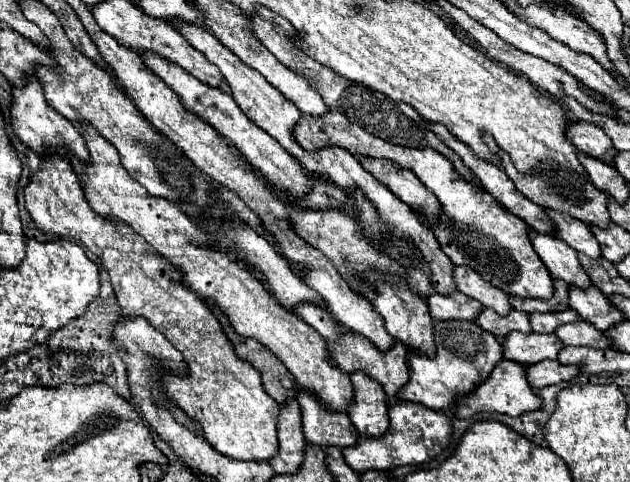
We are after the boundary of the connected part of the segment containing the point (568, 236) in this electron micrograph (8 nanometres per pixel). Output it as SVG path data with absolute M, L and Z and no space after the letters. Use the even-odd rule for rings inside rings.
M547 211L547 213L555 221L559 239L563 239L575 251L579 251L579 253L583 253L583 255L587 255L591 259L601 257L599 243L595 241L595 235L591 233L589 225L585 225L583 221L577 221L575 217L571 217L567 213L559 213L559 211Z

